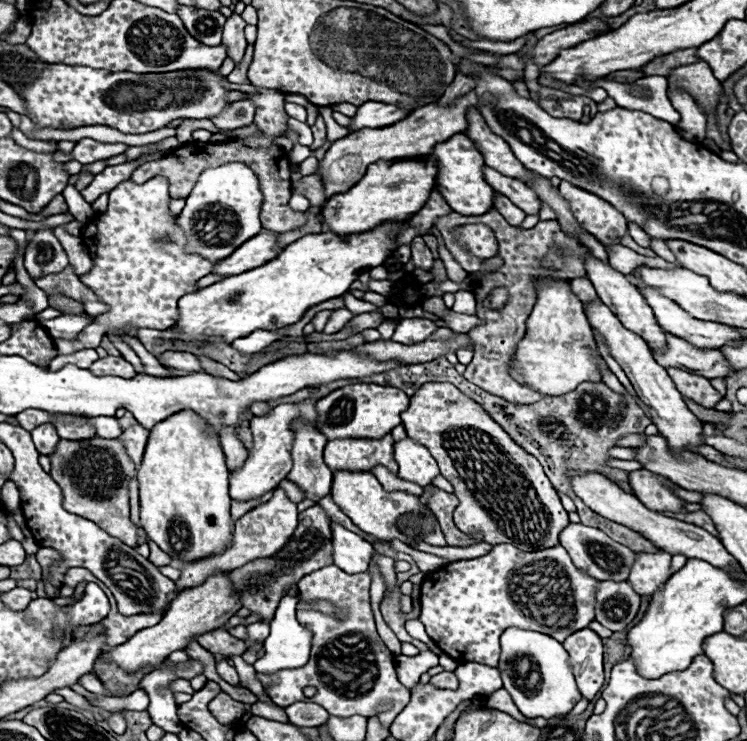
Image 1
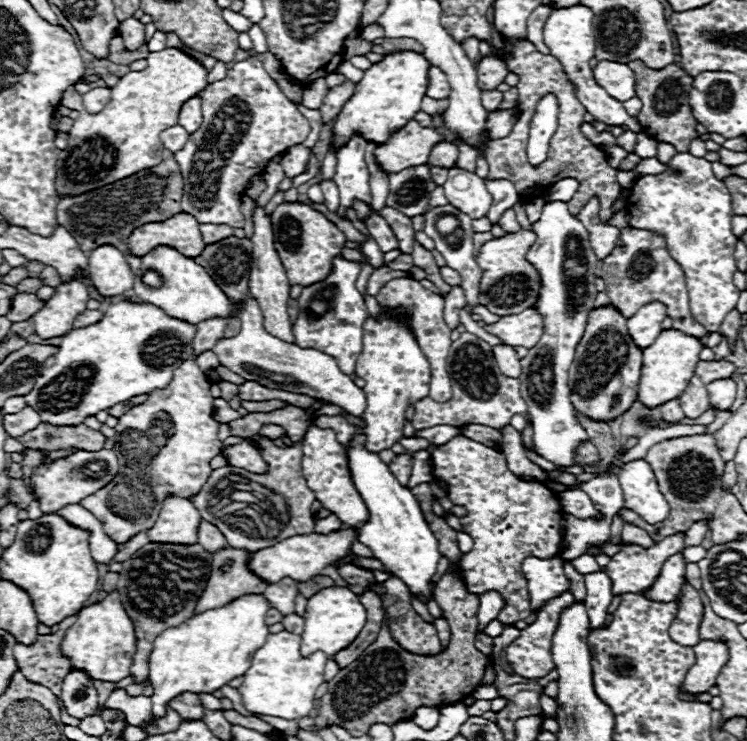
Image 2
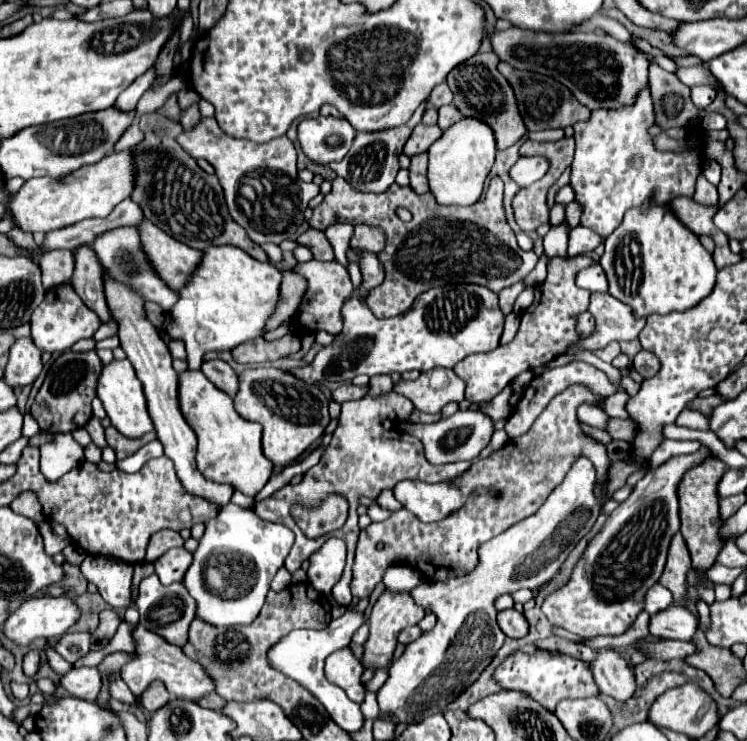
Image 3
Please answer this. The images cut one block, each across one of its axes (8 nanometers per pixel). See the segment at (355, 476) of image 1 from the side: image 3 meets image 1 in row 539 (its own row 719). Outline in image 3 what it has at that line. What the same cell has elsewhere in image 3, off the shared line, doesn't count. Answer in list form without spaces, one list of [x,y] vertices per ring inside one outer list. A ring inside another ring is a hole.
[[[578,458],[562,484],[548,496],[536,514],[516,522],[506,532],[480,546],[480,566],[472,574],[448,582],[420,584],[410,590],[412,600],[434,612],[438,622],[430,632],[424,632],[420,640],[410,642],[402,656],[388,668],[388,678],[376,692],[380,706],[378,720],[390,722],[398,718],[400,724],[420,722],[426,716],[444,712],[460,692],[478,680],[506,638],[496,622],[494,598],[520,588],[532,590],[558,572],[582,538],[582,528],[592,528],[600,516],[602,506],[600,500],[594,498],[594,482],[596,472],[592,462]]]

